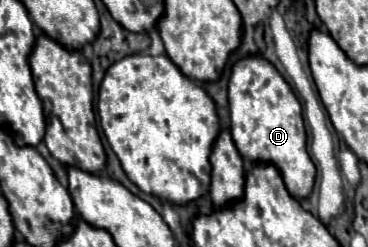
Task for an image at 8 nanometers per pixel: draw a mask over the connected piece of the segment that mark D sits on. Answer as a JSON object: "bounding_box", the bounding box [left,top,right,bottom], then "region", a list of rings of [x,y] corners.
{"bounding_box":[228,56,316,200],"region":[[[256,56],[236,62],[228,84],[228,100],[232,120],[230,134],[238,152],[250,162],[268,162],[276,166],[288,192],[298,200],[308,198],[314,186],[316,166],[306,150],[302,104],[280,72],[270,62],[264,62],[264,58]]]}

